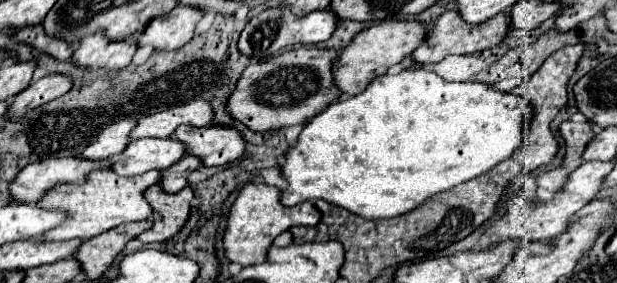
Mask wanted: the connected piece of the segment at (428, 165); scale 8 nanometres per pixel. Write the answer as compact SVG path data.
M419 67L419 69L405 69L405 71L397 73L397 75L389 75L389 73L379 75L379 77L375 77L371 81L371 85L363 93L359 93L359 95L347 99L347 101L331 103L327 109L323 109L319 115L315 115L303 127L297 145L287 151L285 163L281 165L283 175L289 181L289 187L283 191L281 203L291 207L291 205L299 205L303 201L325 199L325 201L329 201L333 205L345 207L351 213L359 213L361 217L367 217L367 219L385 219L385 217L397 217L397 215L409 213L409 211L417 209L423 201L427 201L429 197L433 197L437 193L443 193L447 189L453 189L459 183L467 183L467 181L487 173L489 169L493 169L501 161L509 159L513 155L513 151L521 145L523 131L525 131L527 123L531 121L531 117L533 117L533 111L527 105L527 101L523 101L519 95L499 91L499 89L495 89L489 83L451 83L451 81L445 81L443 77L439 77L435 71L429 71L429 69L423 69L423 67Z

